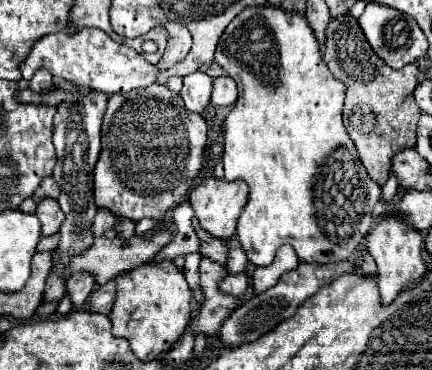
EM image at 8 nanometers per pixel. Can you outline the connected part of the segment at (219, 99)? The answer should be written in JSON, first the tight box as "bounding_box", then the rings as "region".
{"bounding_box":[212,77,238,105],"region":[[[232,77],[214,79],[212,105],[234,105],[236,97],[238,97],[238,89],[236,89],[236,81]]]}

